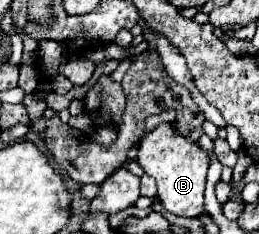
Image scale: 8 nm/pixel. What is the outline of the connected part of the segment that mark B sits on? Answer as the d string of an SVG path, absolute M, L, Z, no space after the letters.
M160 123L150 131L138 147L140 167L156 179L158 199L164 209L180 217L198 217L204 211L204 183L208 171L208 155L196 143L180 135L172 123Z

